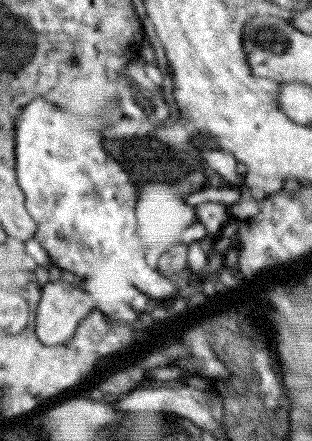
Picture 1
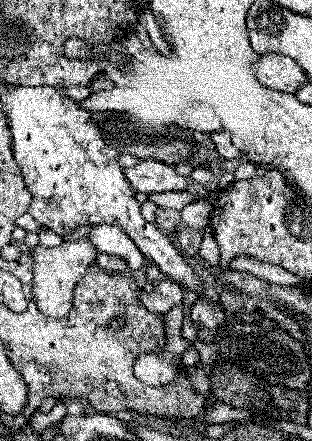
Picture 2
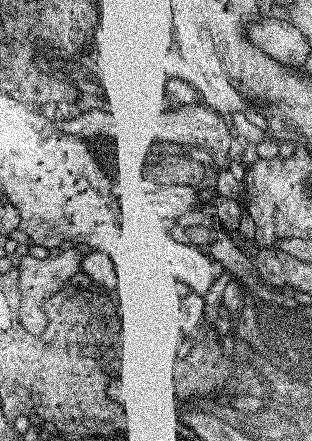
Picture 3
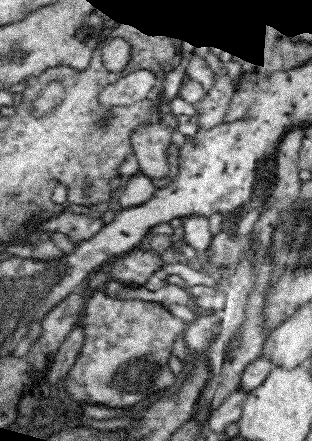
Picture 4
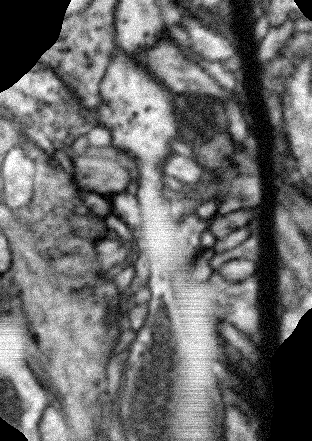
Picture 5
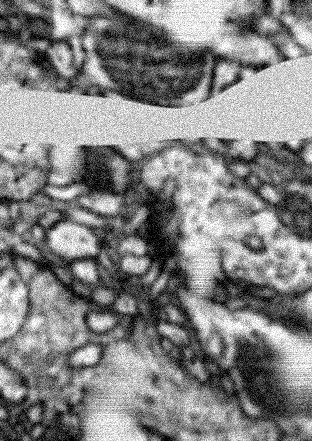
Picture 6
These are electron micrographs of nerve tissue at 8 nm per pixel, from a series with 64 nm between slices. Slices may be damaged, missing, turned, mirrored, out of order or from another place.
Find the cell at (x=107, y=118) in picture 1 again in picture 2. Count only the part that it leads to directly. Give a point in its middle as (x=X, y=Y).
(x=100, y=82)

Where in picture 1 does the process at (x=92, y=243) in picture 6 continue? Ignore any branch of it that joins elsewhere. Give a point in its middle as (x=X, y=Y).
(x=62, y=304)

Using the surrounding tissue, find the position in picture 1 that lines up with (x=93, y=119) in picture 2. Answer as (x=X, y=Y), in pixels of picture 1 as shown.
(x=102, y=151)

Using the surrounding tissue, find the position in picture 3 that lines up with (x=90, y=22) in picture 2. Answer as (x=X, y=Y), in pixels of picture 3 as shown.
(x=71, y=39)

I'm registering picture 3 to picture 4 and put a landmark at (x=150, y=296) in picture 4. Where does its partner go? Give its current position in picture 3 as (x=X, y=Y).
(x=241, y=187)

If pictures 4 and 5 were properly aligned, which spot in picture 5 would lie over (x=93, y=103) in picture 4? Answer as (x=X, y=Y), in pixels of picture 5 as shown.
(x=15, y=211)

